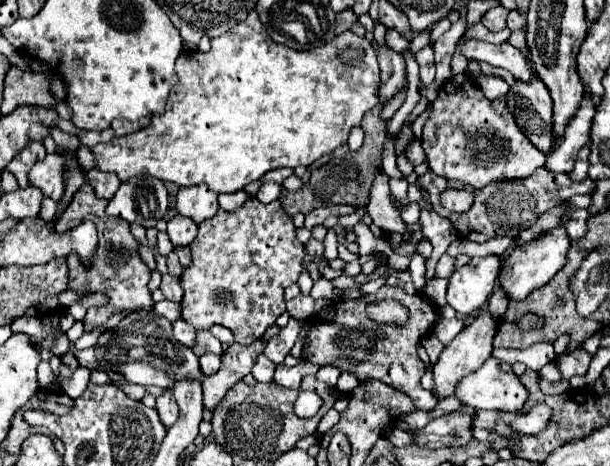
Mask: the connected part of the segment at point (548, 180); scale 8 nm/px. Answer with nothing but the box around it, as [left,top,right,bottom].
[418,167,594,243]

